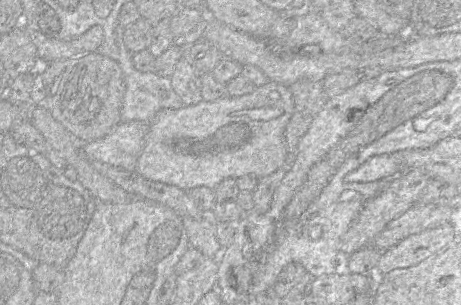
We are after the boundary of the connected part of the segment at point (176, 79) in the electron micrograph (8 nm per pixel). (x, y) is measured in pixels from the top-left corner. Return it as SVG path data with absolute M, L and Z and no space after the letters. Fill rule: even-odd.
M185 58L178 62L170 77L174 91L184 106L195 105L203 100L202 74Z

